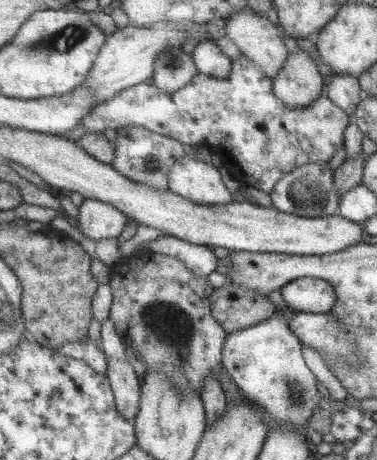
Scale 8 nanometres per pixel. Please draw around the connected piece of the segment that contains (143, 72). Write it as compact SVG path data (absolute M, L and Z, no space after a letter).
M134 23L117 29L114 34L107 35L104 46L100 48L88 76L80 87L90 87L97 98L97 105L103 104L117 92L130 88L135 84L146 83L152 79L154 72L154 60L160 52L168 51L168 48L181 48L190 38L198 38L200 41L208 40L206 25L192 25L190 29L178 27L174 23L154 23L150 27L138 27Z

